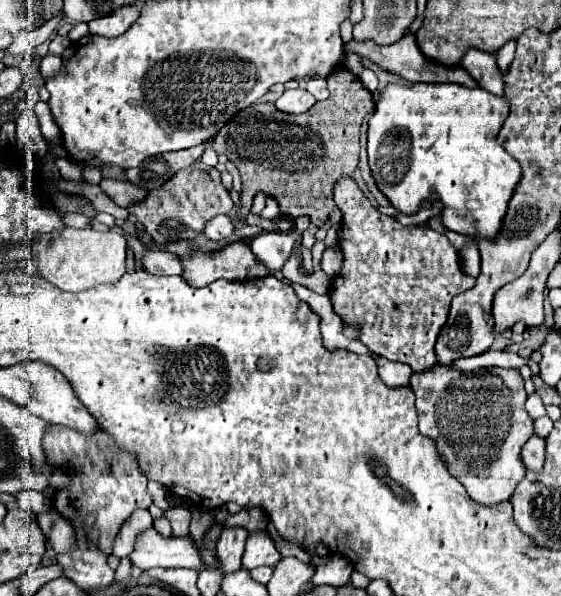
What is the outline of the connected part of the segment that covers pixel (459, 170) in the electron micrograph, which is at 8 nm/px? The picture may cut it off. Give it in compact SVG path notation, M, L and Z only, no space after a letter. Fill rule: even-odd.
M389 84L381 92L379 110L369 120L369 168L377 188L403 214L417 214L427 200L441 202L441 222L447 230L495 240L503 226L513 188L517 188L523 176L519 162L495 140L509 107L508 99L493 96L483 88L465 88L461 84Z

